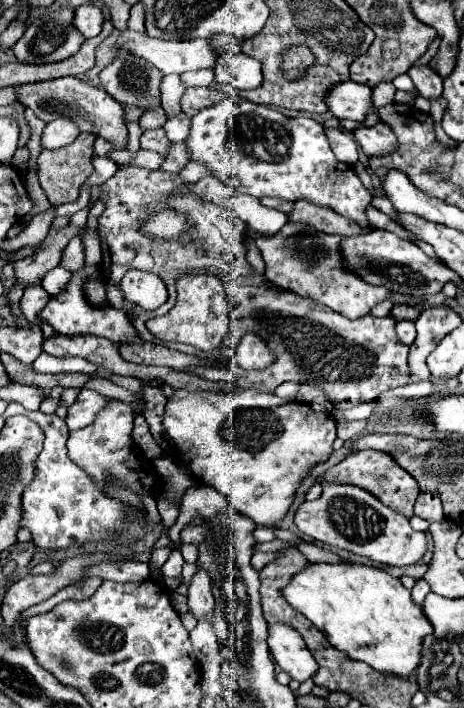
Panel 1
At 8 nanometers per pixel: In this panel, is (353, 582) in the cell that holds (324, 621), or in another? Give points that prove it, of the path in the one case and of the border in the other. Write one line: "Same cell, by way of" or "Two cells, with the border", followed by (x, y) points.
Same cell, by way of (358, 592)

